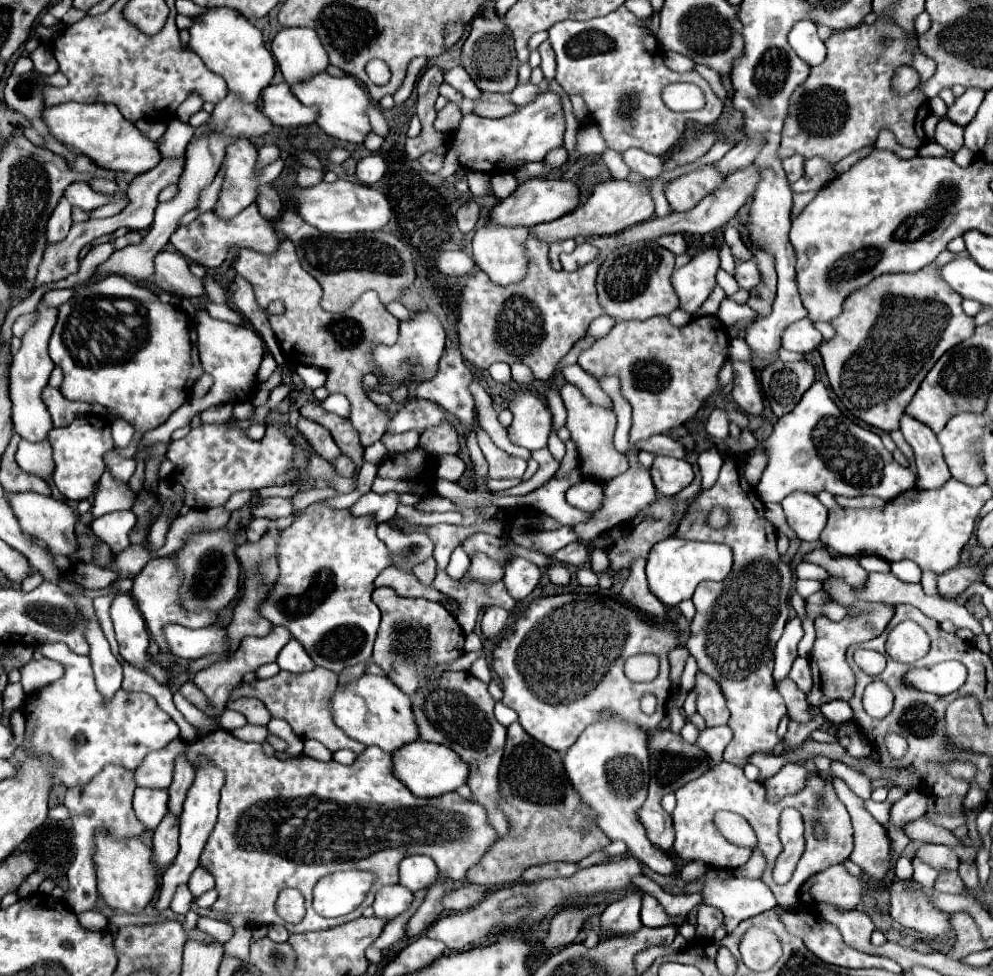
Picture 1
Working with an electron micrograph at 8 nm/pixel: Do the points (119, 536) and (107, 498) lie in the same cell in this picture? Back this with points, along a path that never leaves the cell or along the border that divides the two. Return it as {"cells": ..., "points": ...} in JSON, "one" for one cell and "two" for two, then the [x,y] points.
{"cells":"two","points":[[94,518],[102,517],[107,513],[113,513],[113,511],[131,510]]}

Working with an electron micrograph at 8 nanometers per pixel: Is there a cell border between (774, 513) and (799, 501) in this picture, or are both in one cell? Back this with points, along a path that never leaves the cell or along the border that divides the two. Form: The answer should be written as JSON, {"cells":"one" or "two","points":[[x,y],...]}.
{"cells":"two","points":[[780,503],[785,512],[787,523],[796,533],[796,537]]}

